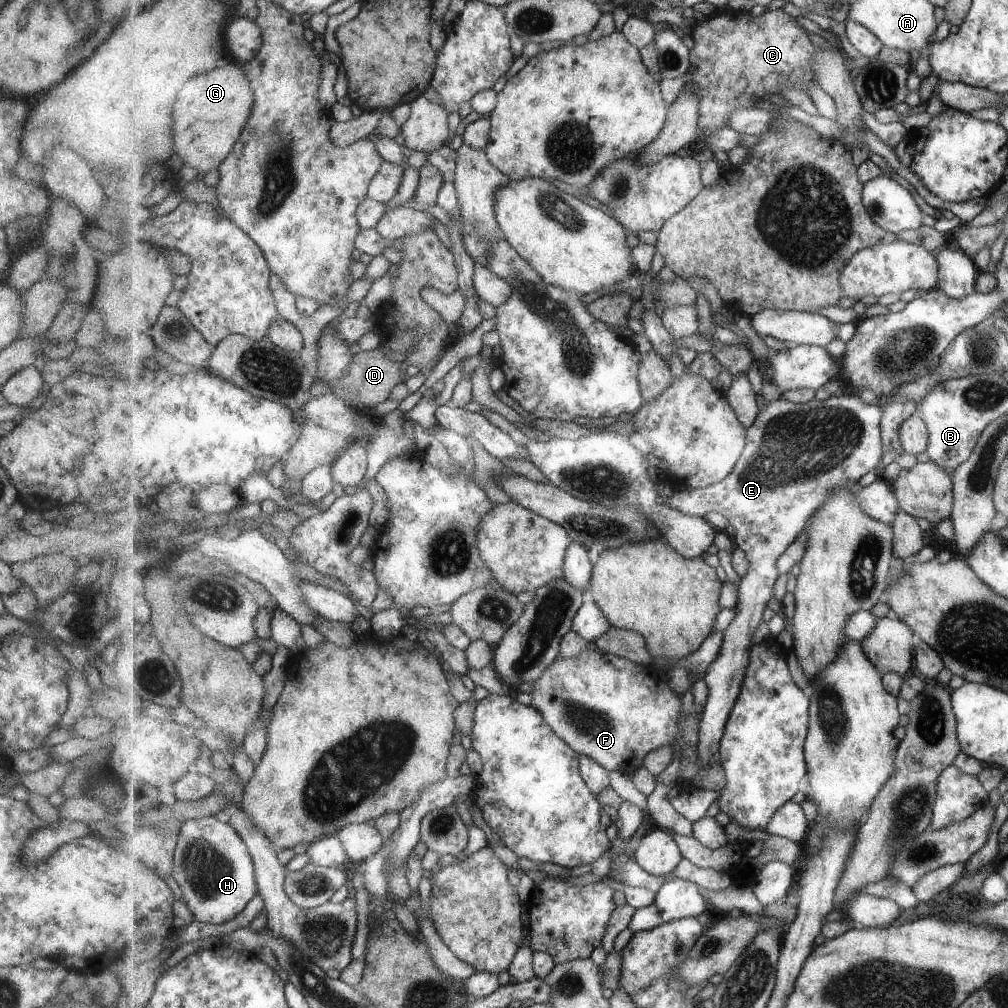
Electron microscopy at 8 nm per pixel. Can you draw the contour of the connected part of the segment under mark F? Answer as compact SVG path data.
M594 642L578 657L569 659L560 654L533 685L531 697L531 706L541 711L545 722L573 750L592 758L611 773L621 771L633 775L644 766L646 756L651 751L673 745L680 733L682 694L670 685L667 670L654 665L638 665L614 654L601 652Z

